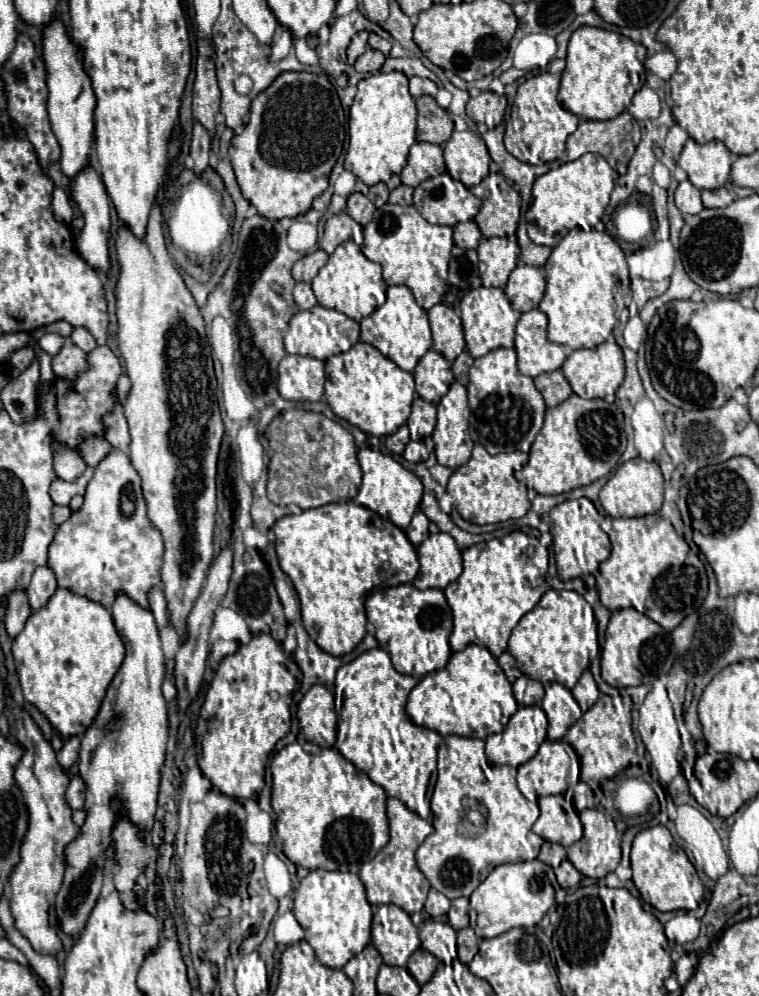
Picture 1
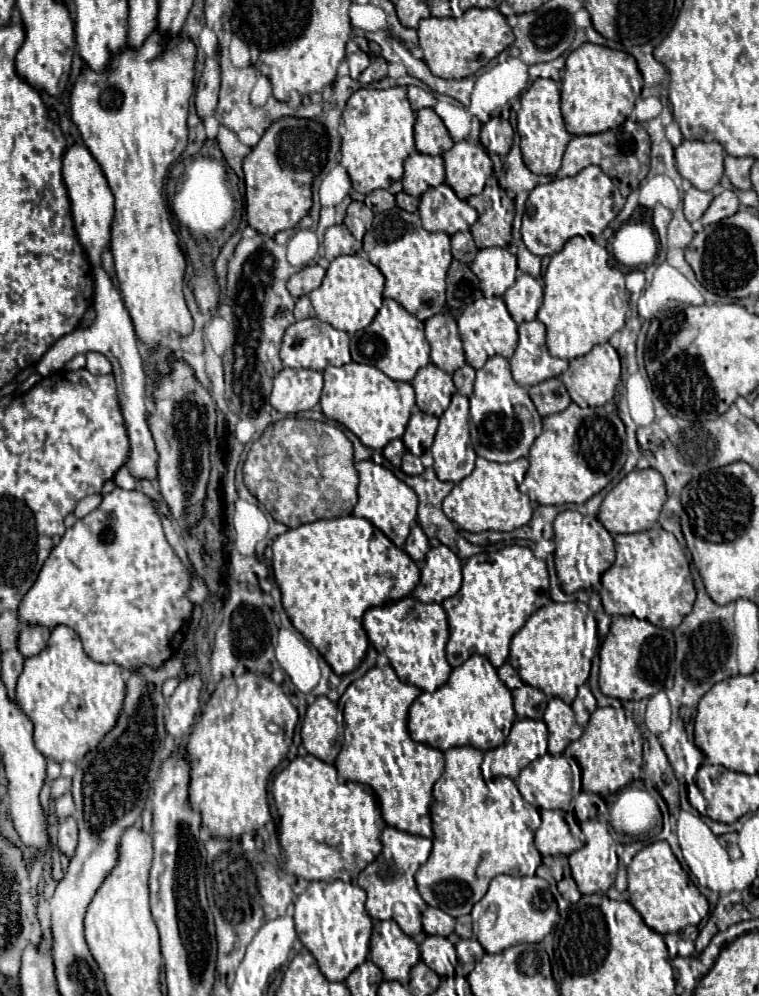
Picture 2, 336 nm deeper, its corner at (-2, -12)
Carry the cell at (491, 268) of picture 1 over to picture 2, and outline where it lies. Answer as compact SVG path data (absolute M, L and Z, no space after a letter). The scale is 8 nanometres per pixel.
M504 247L480 249L470 265L480 281L480 289L486 297L502 297L516 279L516 255Z

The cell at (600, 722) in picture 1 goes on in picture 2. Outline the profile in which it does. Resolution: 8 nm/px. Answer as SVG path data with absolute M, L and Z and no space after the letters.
M598 707L592 713L584 733L578 741L570 743L564 751L576 759L582 769L582 789L596 795L614 795L622 787L628 787L632 781L640 778L643 762L643 739L632 717L627 717L623 707Z

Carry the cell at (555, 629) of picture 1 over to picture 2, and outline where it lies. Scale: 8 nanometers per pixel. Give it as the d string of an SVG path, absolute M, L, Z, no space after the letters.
M552 601L550 605L532 613L528 621L524 623L524 627L512 637L508 663L518 671L518 675L522 677L526 685L532 685L544 691L548 697L560 697L562 701L568 701L570 705L578 693L578 687L584 685L586 679L589 678L592 657L597 654L599 646L597 622L587 604L579 601L567 603Z

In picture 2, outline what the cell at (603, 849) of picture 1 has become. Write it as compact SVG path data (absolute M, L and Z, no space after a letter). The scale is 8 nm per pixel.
M584 821L582 825L584 833L584 847L574 851L570 855L570 867L572 867L572 877L580 889L580 893L590 895L590 893L606 893L608 887L614 885L616 871L618 871L618 857L616 857L616 841L610 835L608 823L600 821Z

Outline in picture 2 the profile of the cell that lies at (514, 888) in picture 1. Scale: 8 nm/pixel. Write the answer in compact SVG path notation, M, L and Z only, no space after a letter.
M498 875L490 881L488 893L474 905L474 937L486 953L500 953L516 943L540 943L560 920L558 903L540 877L512 877Z

